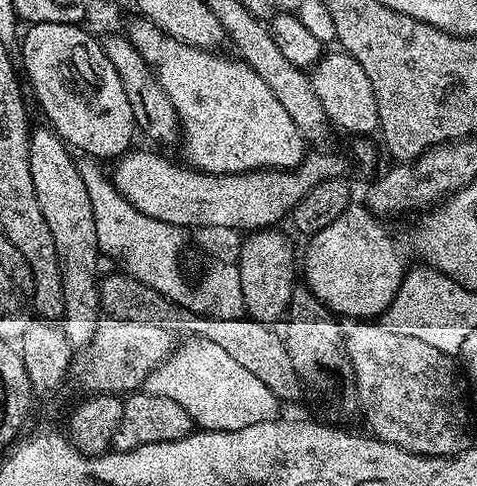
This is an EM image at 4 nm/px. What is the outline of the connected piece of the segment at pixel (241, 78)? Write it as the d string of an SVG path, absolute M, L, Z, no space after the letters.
M139 18L136 24L129 31L129 39L134 44L136 50L147 59L148 64L155 70L155 76L161 82L161 90L165 90L165 94L169 98L169 102L175 108L175 113L179 119L179 127L181 129L181 145L183 144L183 152L187 155L186 163L190 167L200 172L210 172L213 176L224 176L225 174L237 174L238 172L255 172L259 168L281 168L284 170L294 170L298 168L305 155L305 138L297 130L297 126L293 122L293 118L289 118L289 114L285 111L285 106L281 106L281 102L277 102L277 97L273 95L273 90L269 90L269 85L261 78L261 74L253 71L248 64L236 62L230 64L229 61L215 55L214 51L194 48L191 44L183 44L180 40L168 36L162 28L152 23L150 20Z

